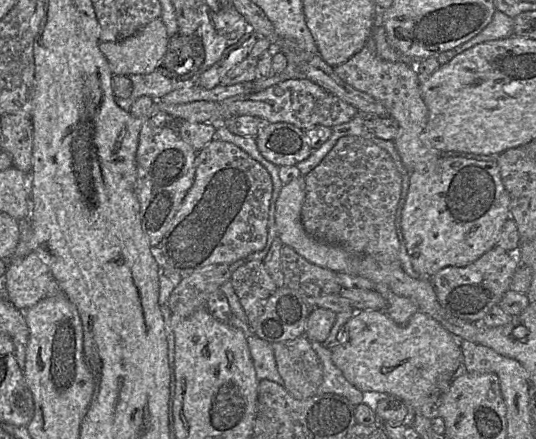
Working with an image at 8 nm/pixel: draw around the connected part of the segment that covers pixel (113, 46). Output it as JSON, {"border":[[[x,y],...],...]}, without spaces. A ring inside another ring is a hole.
{"border":[[[159,17],[123,41],[100,41],[99,50],[113,75],[149,74],[157,70],[165,55],[168,39],[165,25]]]}

